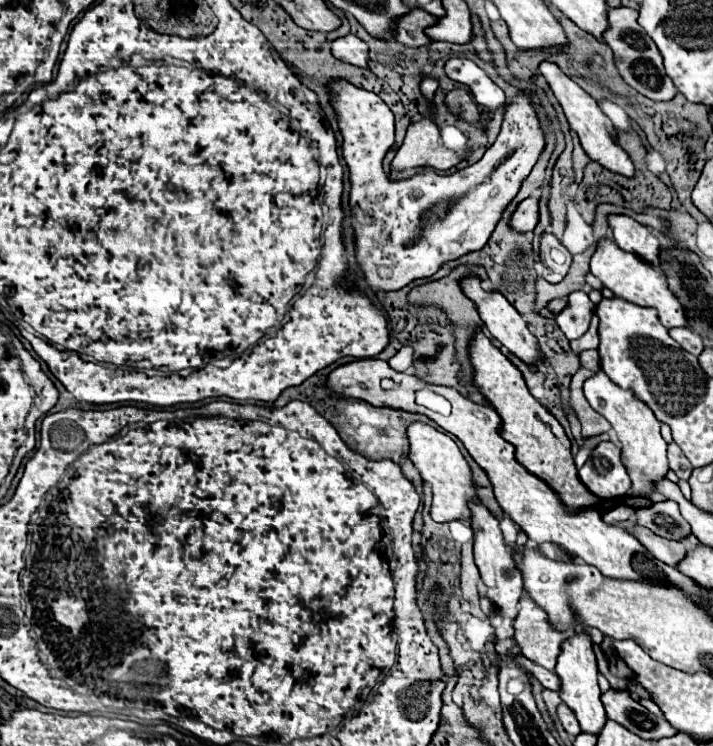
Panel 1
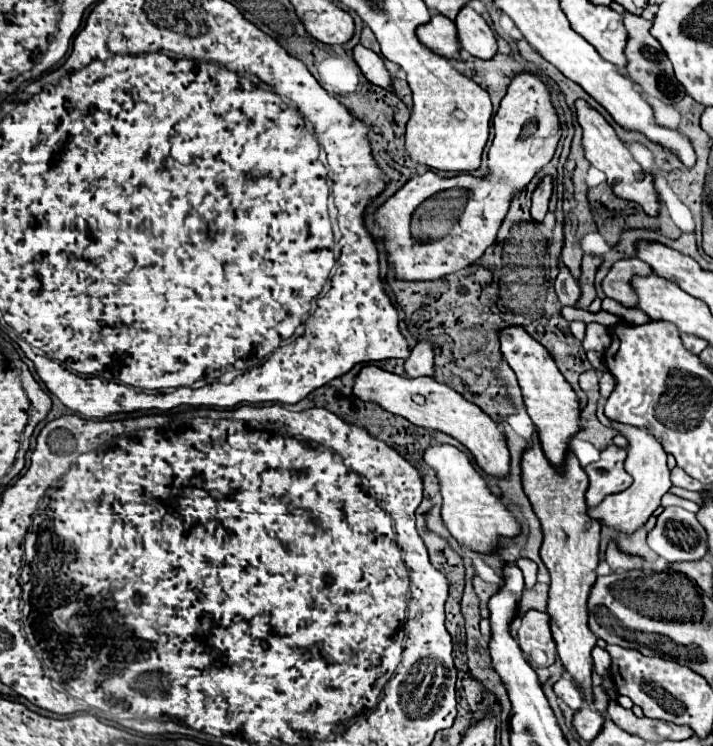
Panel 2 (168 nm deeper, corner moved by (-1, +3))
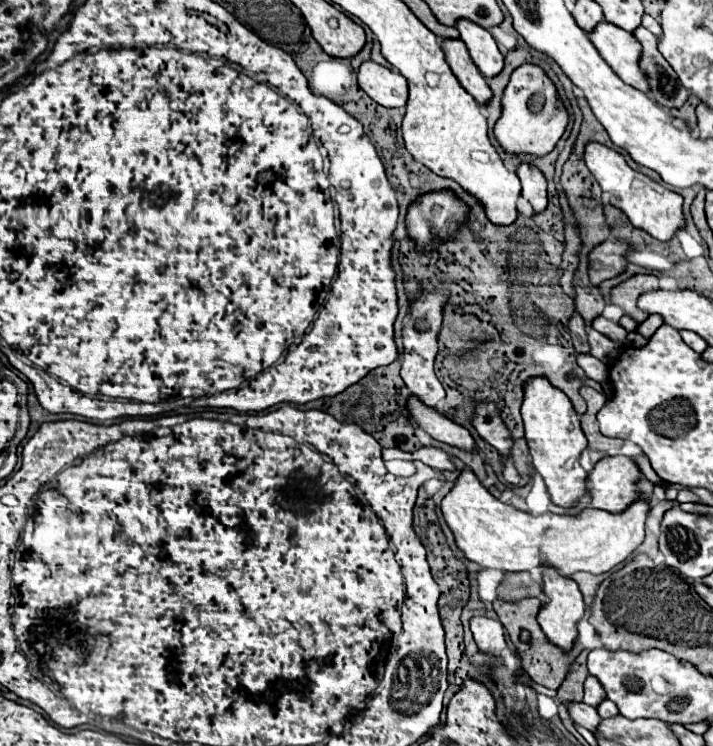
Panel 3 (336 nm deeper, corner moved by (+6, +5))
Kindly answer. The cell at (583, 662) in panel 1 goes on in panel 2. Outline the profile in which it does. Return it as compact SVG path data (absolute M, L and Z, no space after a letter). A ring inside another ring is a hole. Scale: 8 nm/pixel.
M537 435L533 437L535 445L525 451L523 455L523 487L525 495L535 511L535 515L541 521L543 529L543 547L541 547L541 559L551 575L549 585L549 599L547 599L547 613L549 613L549 627L553 633L553 639L557 643L557 655L565 667L565 671L581 685L581 693L585 695L587 705L593 705L591 697L591 651L597 643L597 637L591 633L587 625L587 597L589 591L597 579L597 553L599 553L599 531L601 525L597 521L591 521L587 517L587 503L585 503L585 491L589 485L589 479L585 471L581 469L577 457L571 453L567 457L567 471L563 471L563 477L547 465L547 457L543 457L543 449L539 449Z

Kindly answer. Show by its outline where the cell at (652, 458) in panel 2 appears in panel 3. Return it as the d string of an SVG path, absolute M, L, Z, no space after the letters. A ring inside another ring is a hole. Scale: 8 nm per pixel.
M460 469L454 487L442 499L442 515L454 533L458 549L466 559L500 571L530 571L534 567L550 563L560 569L562 575L574 575L576 571L604 573L622 563L642 541L644 521L654 495L654 483L642 475L636 481L640 499L628 511L620 515L586 507L578 515L542 513L538 517L524 513L512 505L496 499L474 475L472 469Z

